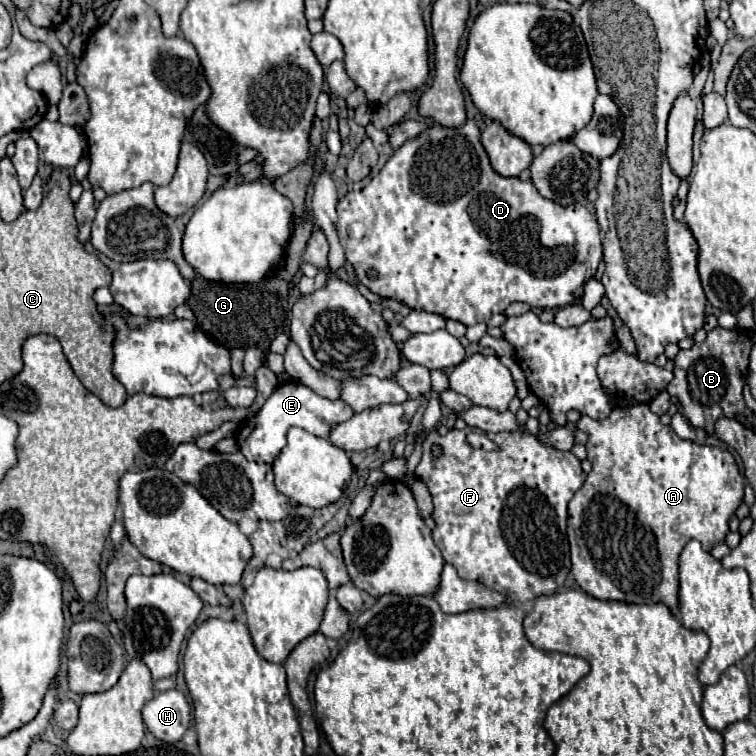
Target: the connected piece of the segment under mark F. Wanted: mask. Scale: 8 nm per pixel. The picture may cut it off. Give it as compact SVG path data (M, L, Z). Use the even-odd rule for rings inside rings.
M469 426L463 430L453 428L447 436L439 436L437 430L427 432L423 456L415 470L415 476L427 484L433 496L433 518L437 522L433 540L441 548L443 560L453 564L459 576L479 580L515 602L529 602L535 596L557 592L571 568L567 504L585 482L581 462L571 452L547 448L535 436L521 432L489 432L487 436L497 444L497 450L475 450L465 442L467 432L471 432ZM429 440L439 440L443 446L443 454L437 460L429 458Z

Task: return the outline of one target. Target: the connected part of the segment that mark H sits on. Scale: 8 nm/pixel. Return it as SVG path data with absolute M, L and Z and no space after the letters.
M171 688L155 694L143 708L143 720L149 732L163 742L179 742L191 724L191 708L187 698Z

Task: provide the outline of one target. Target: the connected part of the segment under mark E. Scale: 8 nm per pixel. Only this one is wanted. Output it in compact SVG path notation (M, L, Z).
M287 382L281 384L261 406L261 410L255 414L253 418L253 428L247 432L247 424L243 424L237 432L237 444L239 450L243 452L243 456L247 460L255 460L257 464L265 462L265 464L273 464L275 456L283 450L285 446L285 438L287 438L287 430L291 426L299 426L315 436L327 438L331 428L349 420L353 416L351 406L347 406L343 400L329 400L323 398L319 394L315 394L311 388L299 384L299 382Z

